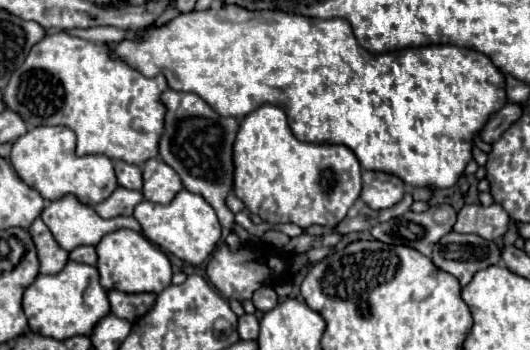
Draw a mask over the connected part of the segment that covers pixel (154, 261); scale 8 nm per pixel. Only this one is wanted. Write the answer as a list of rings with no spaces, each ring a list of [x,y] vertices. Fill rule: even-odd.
[[[115,230],[105,234],[101,242],[95,246],[99,280],[105,290],[121,290],[121,292],[163,292],[171,284],[171,262],[163,250],[151,244],[147,238],[133,230]]]

